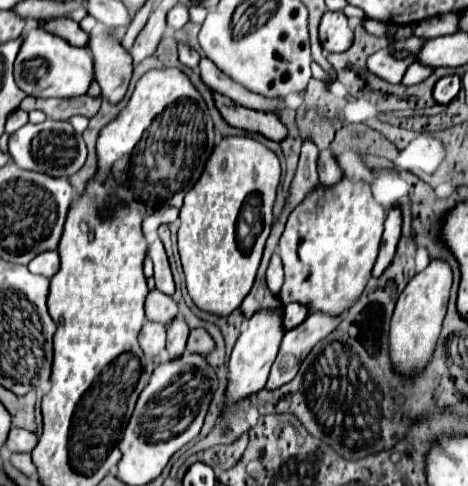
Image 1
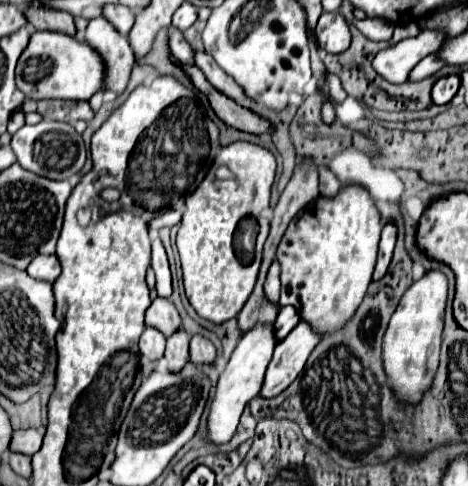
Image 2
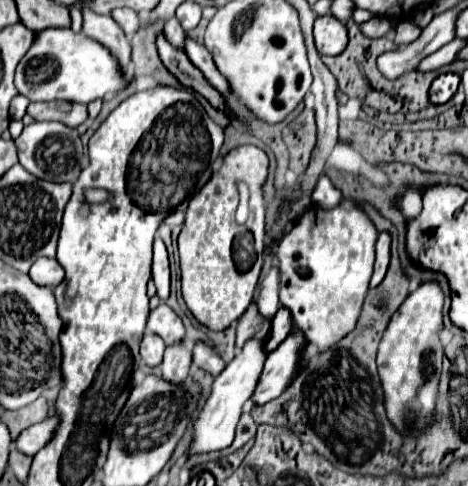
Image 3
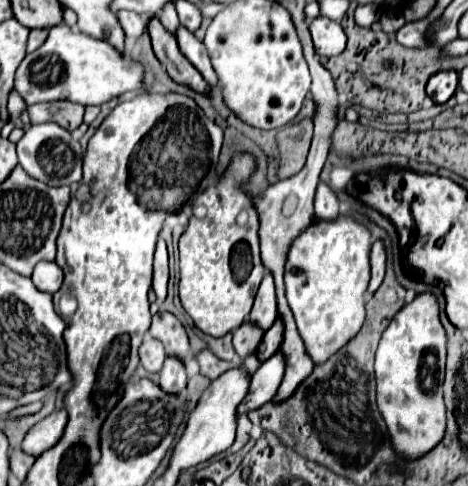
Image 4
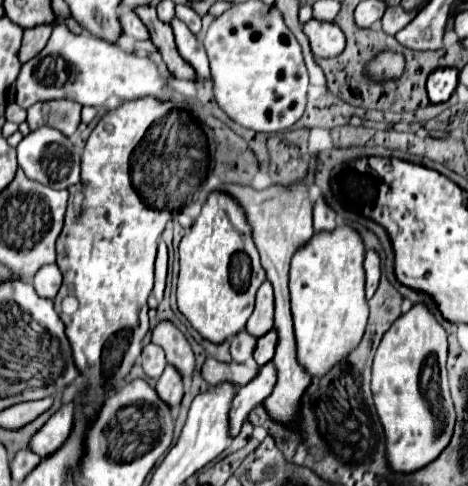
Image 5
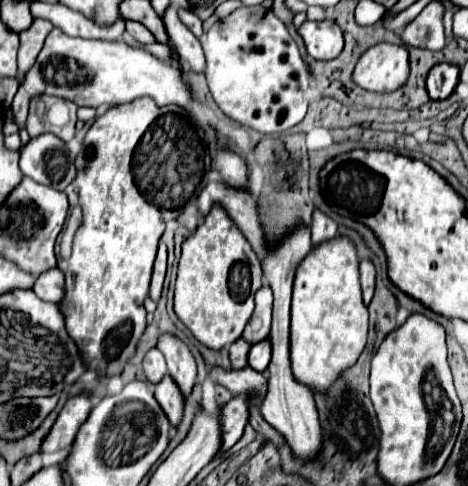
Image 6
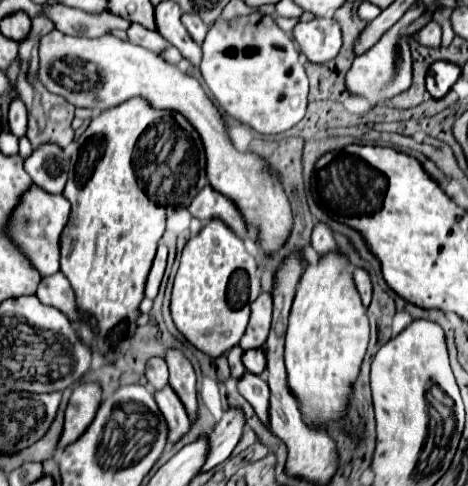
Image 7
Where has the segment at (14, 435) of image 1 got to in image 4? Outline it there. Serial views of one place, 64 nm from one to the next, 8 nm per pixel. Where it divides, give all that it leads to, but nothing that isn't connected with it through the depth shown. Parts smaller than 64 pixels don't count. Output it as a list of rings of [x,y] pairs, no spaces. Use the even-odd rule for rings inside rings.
[[[64,408],[52,412],[48,418],[38,422],[26,434],[26,438],[22,442],[22,450],[32,454],[32,456],[40,456],[48,448],[52,448],[56,444],[56,440],[60,440],[60,436],[64,434],[66,424],[68,424],[68,412]]]

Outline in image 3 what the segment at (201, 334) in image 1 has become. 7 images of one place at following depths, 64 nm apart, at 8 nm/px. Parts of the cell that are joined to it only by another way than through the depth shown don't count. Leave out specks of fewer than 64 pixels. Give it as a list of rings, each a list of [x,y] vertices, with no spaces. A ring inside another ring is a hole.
[[[198,342],[194,348],[194,364],[212,376],[218,376],[226,368],[226,362],[218,356],[218,352],[202,342]]]

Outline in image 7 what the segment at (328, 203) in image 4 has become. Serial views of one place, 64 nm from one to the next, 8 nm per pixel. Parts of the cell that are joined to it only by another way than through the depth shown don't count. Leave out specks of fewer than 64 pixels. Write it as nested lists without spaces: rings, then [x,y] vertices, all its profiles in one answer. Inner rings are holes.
[[[316,224],[312,232],[312,248],[318,256],[326,256],[328,252],[338,252],[338,246],[334,242],[332,230],[326,224]]]

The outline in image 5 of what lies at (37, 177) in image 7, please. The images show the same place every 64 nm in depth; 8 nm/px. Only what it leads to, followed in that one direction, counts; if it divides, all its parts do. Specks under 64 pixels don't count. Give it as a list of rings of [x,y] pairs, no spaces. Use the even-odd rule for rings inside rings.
[[[42,126],[36,132],[30,132],[18,144],[18,164],[28,178],[54,190],[66,190],[68,186],[80,182],[80,154],[76,152],[74,144],[54,128]]]

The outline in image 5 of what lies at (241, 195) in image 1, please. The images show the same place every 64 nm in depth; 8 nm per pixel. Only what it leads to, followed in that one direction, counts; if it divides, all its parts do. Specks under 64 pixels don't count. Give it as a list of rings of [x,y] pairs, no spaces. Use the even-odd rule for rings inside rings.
[[[218,190],[210,192],[208,200],[202,206],[202,214],[196,218],[194,226],[180,242],[180,274],[176,288],[178,310],[204,340],[222,344],[224,340],[244,330],[246,320],[254,310],[256,290],[264,280],[266,274],[260,266],[258,250],[254,246],[252,232],[246,224],[242,208],[228,194]],[[238,252],[244,252],[252,264],[252,276],[248,280],[248,288],[244,290],[234,288],[234,284],[230,282],[230,262]]]

